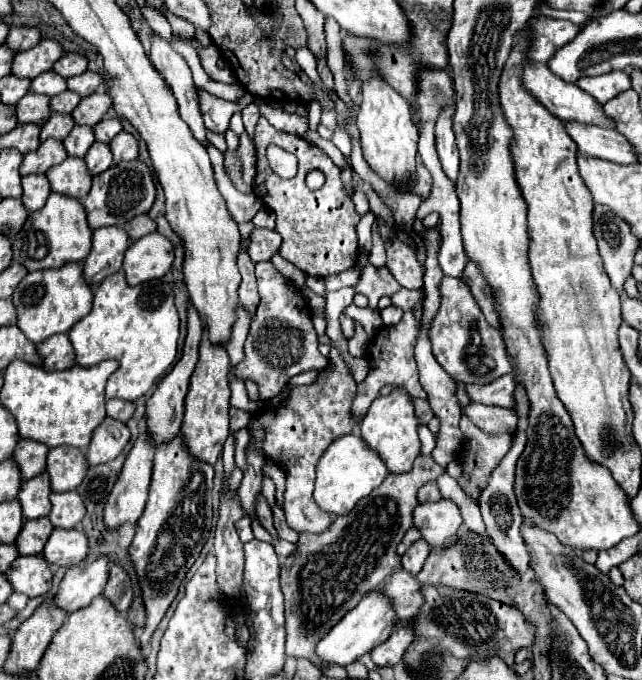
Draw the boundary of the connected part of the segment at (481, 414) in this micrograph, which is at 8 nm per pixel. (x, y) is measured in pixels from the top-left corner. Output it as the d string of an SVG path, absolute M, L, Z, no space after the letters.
M469 404L463 408L463 414L481 430L489 434L509 432L513 434L517 428L517 414L511 408L501 406L485 406L485 404Z

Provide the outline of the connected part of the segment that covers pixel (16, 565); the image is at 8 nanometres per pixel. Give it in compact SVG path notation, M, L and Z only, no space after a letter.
M41 554L19 556L5 572L5 576L15 592L27 594L29 598L47 594L51 590L51 580L53 580L49 562L45 562Z

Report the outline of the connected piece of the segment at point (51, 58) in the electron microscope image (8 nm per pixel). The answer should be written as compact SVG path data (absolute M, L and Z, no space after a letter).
M45 38L37 46L15 54L13 74L19 78L37 78L39 74L51 70L61 56L63 56L63 46L57 40Z

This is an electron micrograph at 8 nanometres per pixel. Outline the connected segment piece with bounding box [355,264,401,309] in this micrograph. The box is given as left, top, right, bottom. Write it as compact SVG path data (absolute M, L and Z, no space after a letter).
M373 264L365 266L365 270L361 274L361 280L355 286L357 292L367 296L368 306L371 309L378 309L378 302L381 296L391 296L399 288L401 286L393 278L393 274L389 274L387 268L375 268Z

